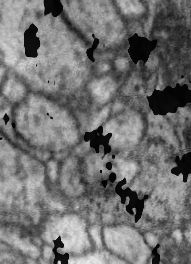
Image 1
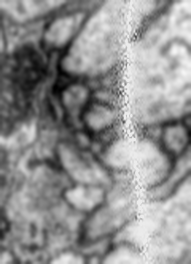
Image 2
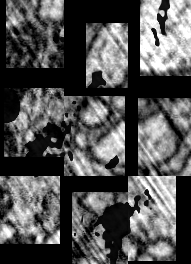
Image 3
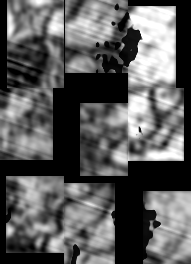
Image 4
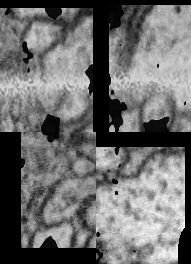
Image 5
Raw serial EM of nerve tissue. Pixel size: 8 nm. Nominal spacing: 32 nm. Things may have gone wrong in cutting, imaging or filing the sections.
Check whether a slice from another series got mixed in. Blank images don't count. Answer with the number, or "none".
none

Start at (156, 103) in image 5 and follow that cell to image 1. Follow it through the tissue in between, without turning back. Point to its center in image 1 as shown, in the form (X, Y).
(14, 90)

